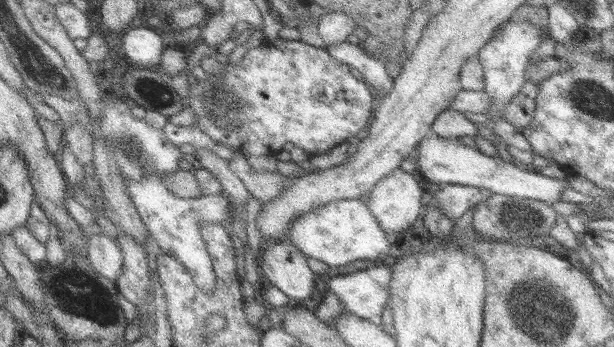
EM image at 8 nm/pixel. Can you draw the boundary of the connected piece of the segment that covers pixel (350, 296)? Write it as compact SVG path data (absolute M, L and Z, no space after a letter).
M383 263L357 273L331 277L326 289L341 302L345 312L379 326L382 309L390 296L389 279L390 268Z

